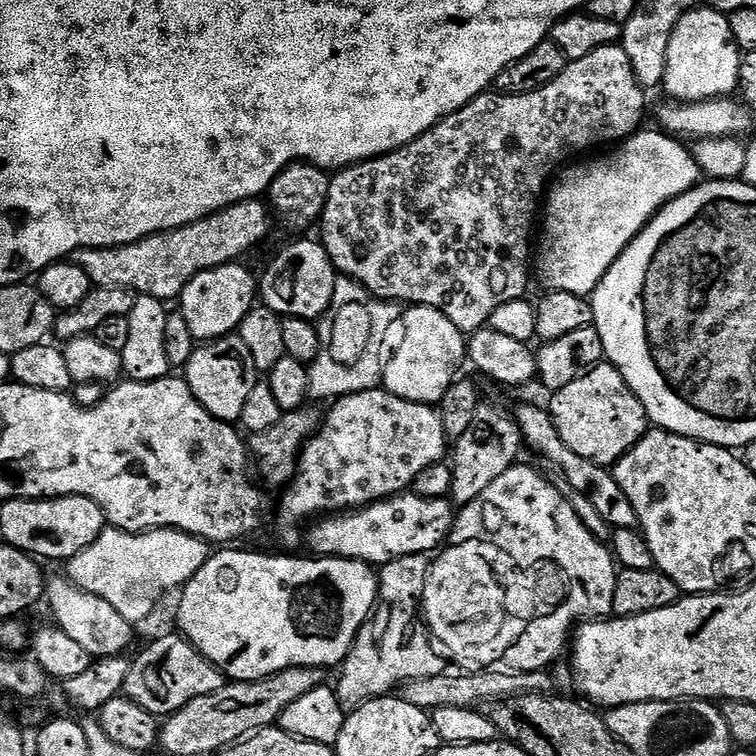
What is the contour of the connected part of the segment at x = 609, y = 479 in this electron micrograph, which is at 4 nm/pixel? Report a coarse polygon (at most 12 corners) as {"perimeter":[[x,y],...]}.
{"perimeter":[[515,409],[525,445],[553,460],[605,522],[636,528],[634,506],[605,465],[578,458],[551,411]]}

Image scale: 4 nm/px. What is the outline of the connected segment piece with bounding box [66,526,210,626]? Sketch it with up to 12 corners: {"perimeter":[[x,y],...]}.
{"perimeter":[[105,527],[67,579],[139,625],[210,545]]}

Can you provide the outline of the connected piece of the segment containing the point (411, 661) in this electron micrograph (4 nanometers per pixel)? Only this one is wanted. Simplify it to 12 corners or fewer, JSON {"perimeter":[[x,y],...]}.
{"perimeter":[[425,555],[381,567],[334,686],[346,714],[447,671],[416,627]]}

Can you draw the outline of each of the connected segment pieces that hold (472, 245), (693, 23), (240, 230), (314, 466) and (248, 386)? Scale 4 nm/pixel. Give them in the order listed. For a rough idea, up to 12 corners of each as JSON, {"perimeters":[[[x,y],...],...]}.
{"perimeters":[[[620,44],[337,171],[341,277],[465,334],[527,293],[575,152],[643,125]],[[685,12],[670,34],[663,91],[699,104],[740,87],[728,16]],[[243,200],[117,248],[79,248],[95,287],[171,302],[244,258],[273,213]],[[341,396],[283,489],[292,528],[411,489],[450,441],[433,405]],[[239,334],[201,343],[182,376],[211,416],[239,421],[258,383]]]}

